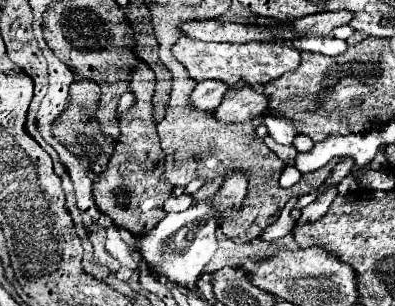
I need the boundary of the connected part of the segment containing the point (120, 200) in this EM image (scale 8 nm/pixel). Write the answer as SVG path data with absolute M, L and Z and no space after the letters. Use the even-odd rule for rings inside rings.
M140 63L130 81L132 93L136 95L136 105L126 117L120 119L122 135L116 143L116 151L108 161L108 169L94 183L94 199L98 209L112 217L118 227L128 229L132 235L142 235L142 231L156 227L158 221L166 217L162 205L172 195L174 187L170 187L170 183L162 183L166 153L160 149L162 145L156 131L158 121L154 119L154 71L146 63Z

